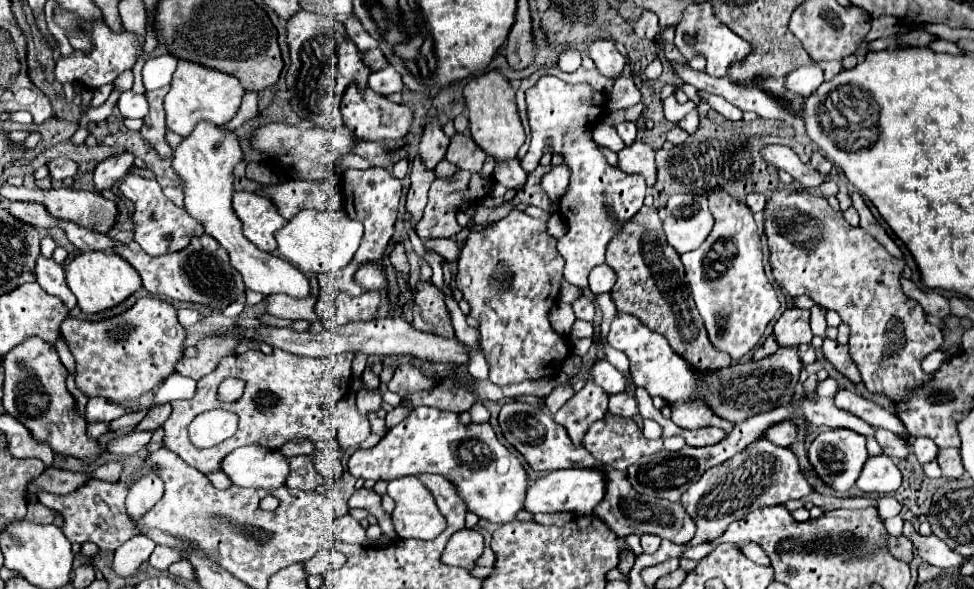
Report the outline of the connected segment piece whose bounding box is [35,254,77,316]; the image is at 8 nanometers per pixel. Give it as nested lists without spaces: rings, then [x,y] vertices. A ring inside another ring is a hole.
[[[43,254],[35,260],[35,276],[37,276],[37,284],[49,292],[51,296],[57,296],[63,300],[65,308],[67,308],[67,316],[71,314],[71,310],[75,308],[77,300],[75,296],[69,292],[67,284],[65,284],[65,270],[61,264],[57,264],[53,258],[45,258]]]

